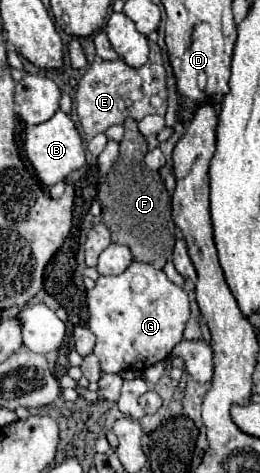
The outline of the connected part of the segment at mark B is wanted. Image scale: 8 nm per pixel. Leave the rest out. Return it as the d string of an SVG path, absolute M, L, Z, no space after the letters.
M61 109L51 119L27 129L25 153L31 161L31 165L35 167L39 179L45 185L55 185L57 181L63 181L65 177L69 177L75 169L79 169L85 163L85 149L83 149L79 131L77 131L73 119L67 113L63 113Z

